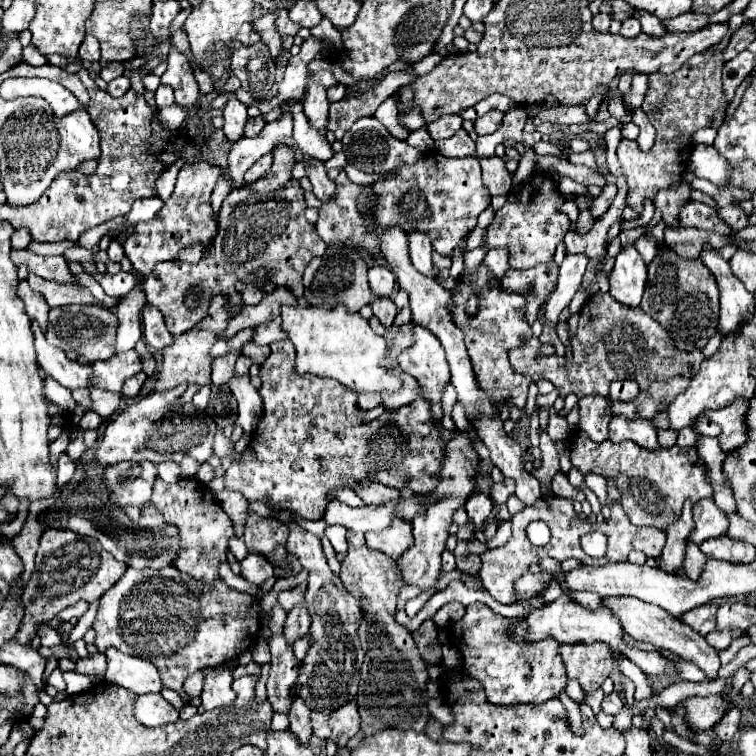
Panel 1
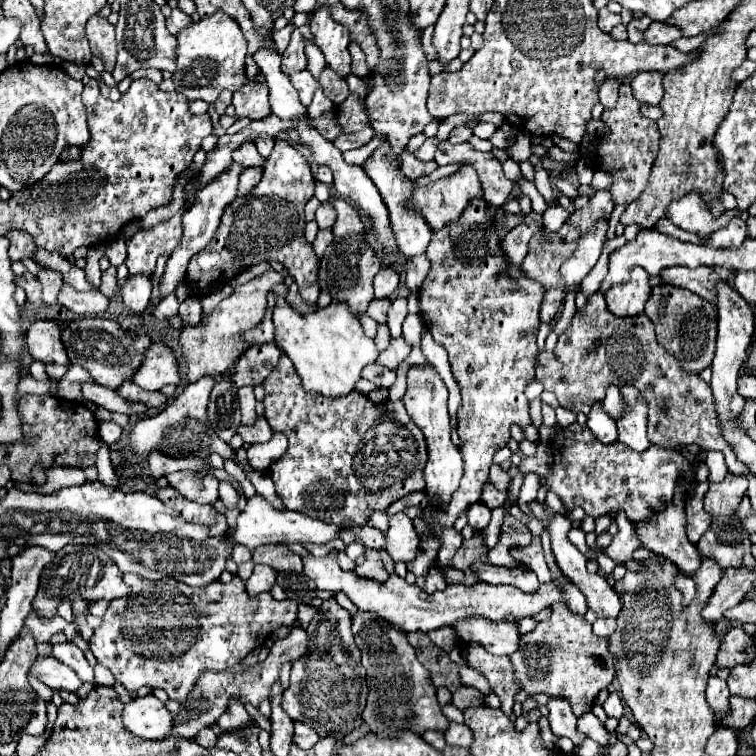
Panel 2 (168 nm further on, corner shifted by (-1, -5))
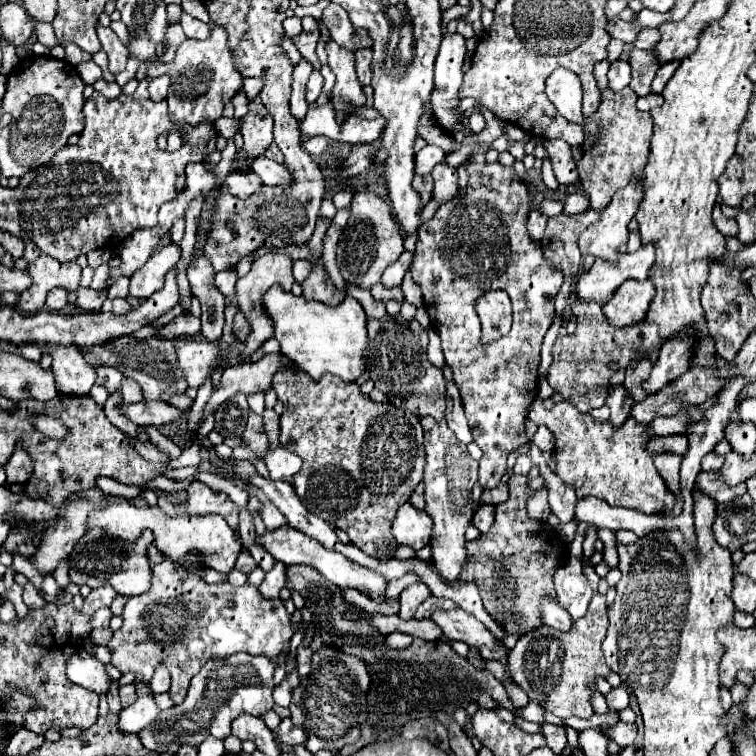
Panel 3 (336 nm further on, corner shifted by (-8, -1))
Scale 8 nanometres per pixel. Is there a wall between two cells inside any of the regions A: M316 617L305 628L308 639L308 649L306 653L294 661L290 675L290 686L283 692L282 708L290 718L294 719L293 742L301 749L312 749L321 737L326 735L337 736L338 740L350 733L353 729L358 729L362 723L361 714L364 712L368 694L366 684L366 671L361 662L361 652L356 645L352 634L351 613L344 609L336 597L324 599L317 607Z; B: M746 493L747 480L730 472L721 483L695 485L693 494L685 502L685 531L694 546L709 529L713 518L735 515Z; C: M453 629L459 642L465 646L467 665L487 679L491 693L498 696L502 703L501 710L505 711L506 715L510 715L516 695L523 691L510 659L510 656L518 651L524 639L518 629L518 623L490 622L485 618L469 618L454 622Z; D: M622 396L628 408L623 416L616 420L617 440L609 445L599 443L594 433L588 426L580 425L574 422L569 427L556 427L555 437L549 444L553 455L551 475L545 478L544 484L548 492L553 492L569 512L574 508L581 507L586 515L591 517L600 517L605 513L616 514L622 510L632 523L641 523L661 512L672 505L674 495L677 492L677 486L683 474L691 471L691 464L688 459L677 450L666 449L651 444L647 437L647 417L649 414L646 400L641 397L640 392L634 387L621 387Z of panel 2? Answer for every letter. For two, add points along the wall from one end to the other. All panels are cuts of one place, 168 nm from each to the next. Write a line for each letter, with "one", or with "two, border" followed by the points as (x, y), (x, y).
A: two, border (295, 722), (298, 720), (307, 723), (320, 737)
B: two, border (709, 485), (703, 495), (702, 507), (712, 518)
C: two, border (463, 644), (475, 641), (494, 655), (509, 656)
D: two, border (616, 440), (638, 451), (645, 450), (651, 444)

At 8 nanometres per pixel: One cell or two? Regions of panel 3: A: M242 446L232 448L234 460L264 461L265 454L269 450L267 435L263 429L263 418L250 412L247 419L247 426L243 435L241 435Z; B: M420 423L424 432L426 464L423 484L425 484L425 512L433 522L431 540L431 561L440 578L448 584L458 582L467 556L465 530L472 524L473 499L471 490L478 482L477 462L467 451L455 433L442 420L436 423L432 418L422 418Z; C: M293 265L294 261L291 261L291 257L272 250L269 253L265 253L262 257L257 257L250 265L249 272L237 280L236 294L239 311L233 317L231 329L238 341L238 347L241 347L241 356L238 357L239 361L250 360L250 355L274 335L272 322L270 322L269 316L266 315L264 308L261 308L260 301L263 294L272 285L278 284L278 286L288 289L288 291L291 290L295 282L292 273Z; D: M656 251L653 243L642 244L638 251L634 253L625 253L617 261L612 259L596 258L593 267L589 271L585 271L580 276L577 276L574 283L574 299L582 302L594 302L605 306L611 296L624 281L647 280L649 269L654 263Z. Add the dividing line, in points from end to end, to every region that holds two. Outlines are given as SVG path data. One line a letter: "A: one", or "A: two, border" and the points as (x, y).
A: one
B: one
C: two, border (239, 309), (251, 329), (247, 338), (238, 343)
D: one

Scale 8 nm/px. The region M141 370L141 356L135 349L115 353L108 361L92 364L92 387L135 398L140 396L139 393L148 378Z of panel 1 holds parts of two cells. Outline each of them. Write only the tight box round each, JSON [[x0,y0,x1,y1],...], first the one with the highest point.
[[92,349,143,392],[121,371,147,398]]

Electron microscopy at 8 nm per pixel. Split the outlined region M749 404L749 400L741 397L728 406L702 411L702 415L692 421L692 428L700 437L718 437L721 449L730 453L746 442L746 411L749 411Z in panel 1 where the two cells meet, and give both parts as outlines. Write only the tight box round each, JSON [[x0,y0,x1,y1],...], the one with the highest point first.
[[702,397,749,453],[692,415,720,437]]

